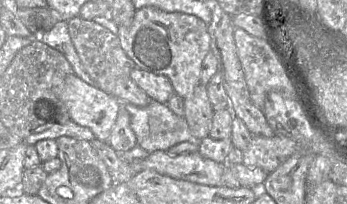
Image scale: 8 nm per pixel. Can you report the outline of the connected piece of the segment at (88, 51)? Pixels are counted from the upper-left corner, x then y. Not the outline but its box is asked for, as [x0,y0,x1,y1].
[67,16,137,95]

